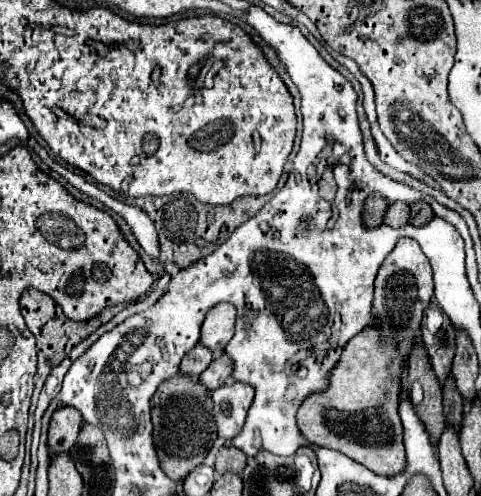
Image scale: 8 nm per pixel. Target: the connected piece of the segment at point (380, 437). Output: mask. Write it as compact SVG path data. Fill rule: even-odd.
M400 239L396 249L384 259L374 283L374 301L372 301L374 323L364 327L364 331L360 331L344 345L340 359L328 373L328 387L324 391L310 393L298 407L296 413L298 429L312 445L336 449L348 455L350 459L362 463L376 475L400 475L404 471L406 467L406 451L402 443L404 427L398 415L400 389L408 357L414 349L414 339L416 335L420 335L422 317L430 307L432 295L434 295L432 269L426 255L422 253L416 241Z

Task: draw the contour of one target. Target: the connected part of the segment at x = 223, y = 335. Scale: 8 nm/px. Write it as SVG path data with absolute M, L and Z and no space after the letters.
M220 303L206 313L202 323L200 343L208 347L212 353L220 355L228 341L234 335L234 321L236 321L236 307L230 303Z

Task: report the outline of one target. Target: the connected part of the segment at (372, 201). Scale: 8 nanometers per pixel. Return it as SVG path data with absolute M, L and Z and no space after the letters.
M368 197L368 201L364 203L364 209L362 209L362 223L366 227L378 227L382 225L382 219L384 219L384 213L386 213L386 199L384 197Z

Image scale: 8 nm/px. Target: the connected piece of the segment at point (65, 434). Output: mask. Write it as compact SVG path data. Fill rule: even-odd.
M72 407L58 409L52 415L50 429L48 429L50 453L54 453L54 455L68 453L76 443L76 437L80 433L80 423L82 423L82 417L76 409L72 409Z

